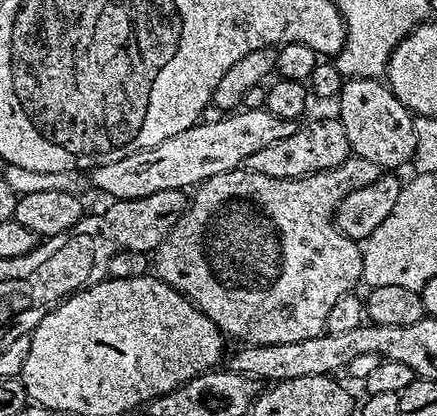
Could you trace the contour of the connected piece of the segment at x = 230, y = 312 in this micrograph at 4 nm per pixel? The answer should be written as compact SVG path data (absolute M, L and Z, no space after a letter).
M350 155L343 163L339 163L339 167L331 167L327 171L319 171L295 179L271 179L271 175L259 175L244 167L232 169L223 175L208 177L196 186L195 192L189 197L189 205L183 211L183 215L174 223L168 235L157 244L151 257L152 272L163 283L167 283L172 289L179 291L192 305L199 307L199 311L203 311L203 315L207 315L207 319L211 319L211 323L215 323L215 327L219 327L226 338L238 337L241 343L259 345L294 343L303 337L319 336L325 332L327 315L330 313L331 307L335 307L335 303L339 303L339 299L343 299L343 295L351 292L354 288L353 284L361 281L360 252L333 253L332 247L325 245L325 241L335 237L337 204L347 195L351 195L351 191L359 191L359 187L367 187L371 183L375 183L375 179L379 179L382 172L379 163L371 163L371 159Z

